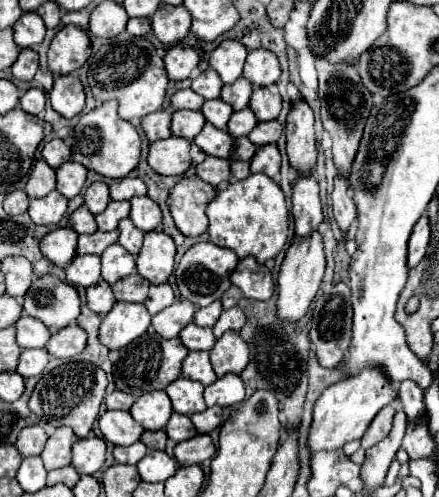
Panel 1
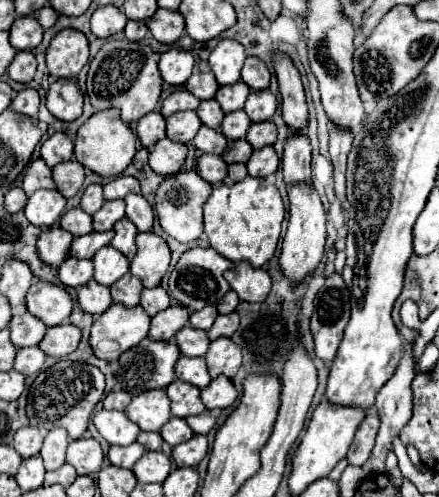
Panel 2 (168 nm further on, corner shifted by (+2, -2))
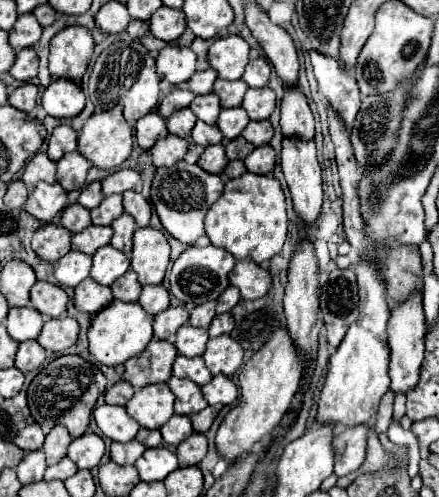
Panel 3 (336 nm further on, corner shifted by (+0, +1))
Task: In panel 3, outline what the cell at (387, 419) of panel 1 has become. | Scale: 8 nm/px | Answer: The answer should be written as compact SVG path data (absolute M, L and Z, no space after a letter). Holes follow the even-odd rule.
M358 424L358 426L346 428L334 438L334 448L336 448L334 474L336 476L346 476L362 466L366 458L368 430L370 430L368 424Z

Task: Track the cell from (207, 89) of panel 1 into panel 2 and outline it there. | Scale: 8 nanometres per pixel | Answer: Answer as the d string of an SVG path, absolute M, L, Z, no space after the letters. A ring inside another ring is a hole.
M196 69L196 71L190 75L190 79L188 79L188 83L186 83L186 89L188 89L194 97L198 97L198 99L212 99L214 93L218 91L218 83L216 83L212 71Z

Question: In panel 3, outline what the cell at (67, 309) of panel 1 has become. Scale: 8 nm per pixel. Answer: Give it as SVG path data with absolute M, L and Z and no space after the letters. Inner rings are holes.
M36 282L30 290L32 306L46 318L60 318L66 314L68 294L50 282Z

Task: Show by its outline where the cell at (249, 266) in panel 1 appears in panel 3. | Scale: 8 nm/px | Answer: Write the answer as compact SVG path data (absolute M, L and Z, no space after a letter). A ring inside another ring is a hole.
M240 260L236 262L234 272L230 272L230 284L240 290L242 300L258 300L270 290L272 276L252 260Z

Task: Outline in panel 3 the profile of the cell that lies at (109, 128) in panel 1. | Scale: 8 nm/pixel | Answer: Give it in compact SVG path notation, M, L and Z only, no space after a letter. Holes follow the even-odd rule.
M122 104L86 120L78 134L78 152L102 170L114 170L130 156L132 128L122 116Z

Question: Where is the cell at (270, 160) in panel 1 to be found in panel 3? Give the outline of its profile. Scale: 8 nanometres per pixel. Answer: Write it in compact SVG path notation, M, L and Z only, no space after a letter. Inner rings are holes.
M270 144L266 146L258 146L252 150L252 154L244 160L248 172L254 172L254 174L270 174L274 170L274 164L276 164L276 152Z

